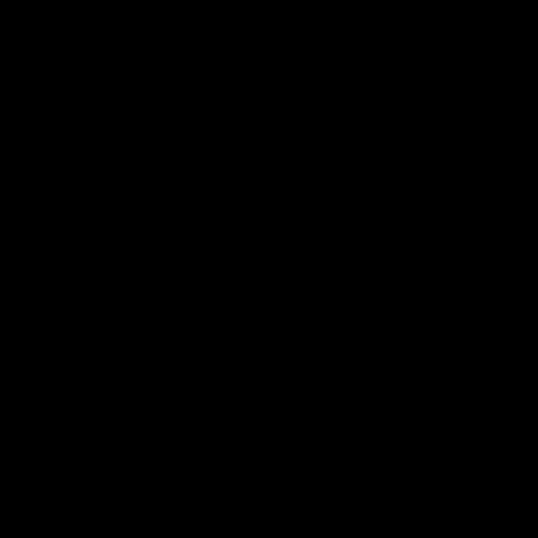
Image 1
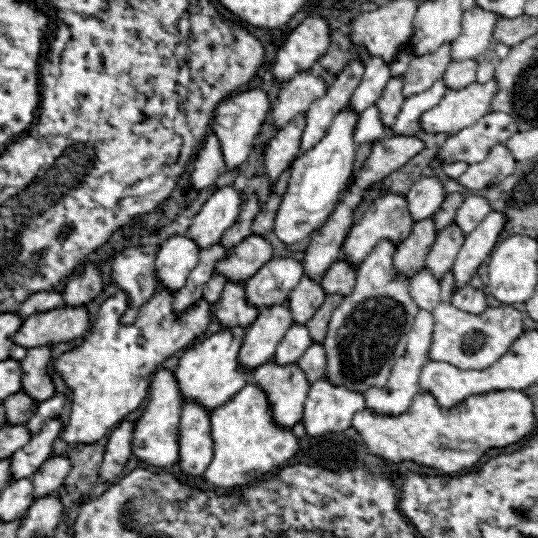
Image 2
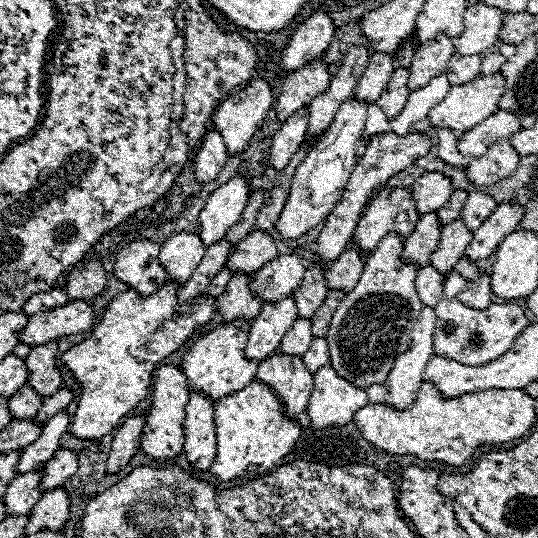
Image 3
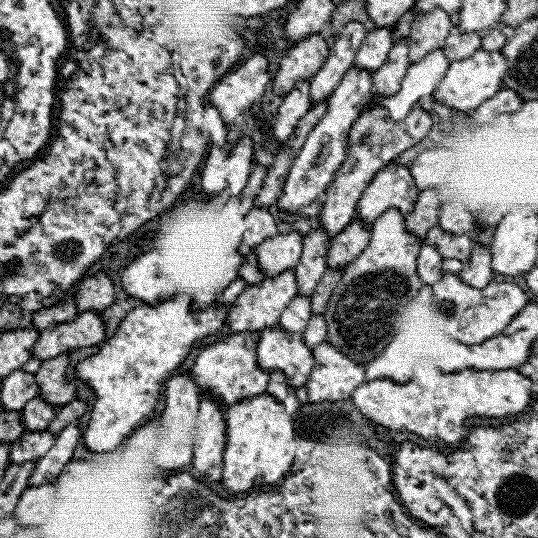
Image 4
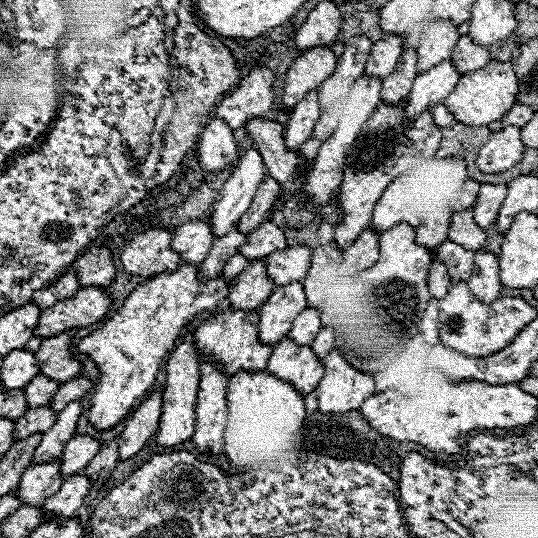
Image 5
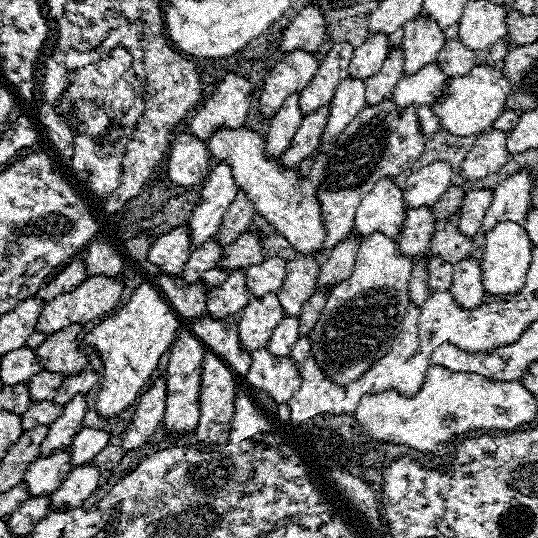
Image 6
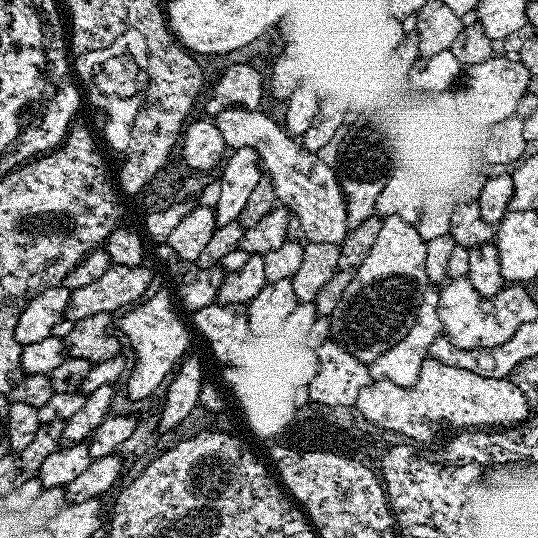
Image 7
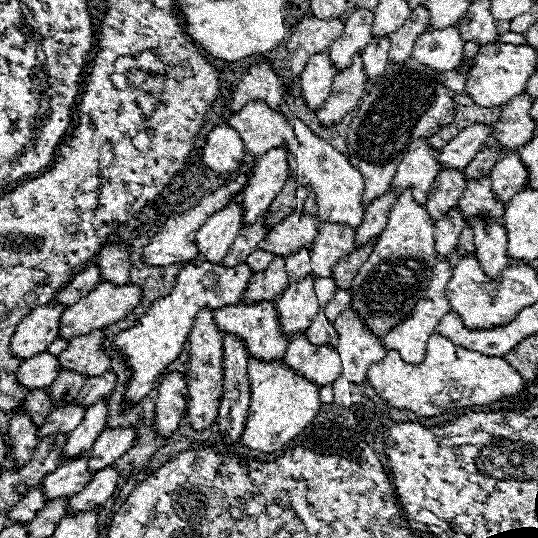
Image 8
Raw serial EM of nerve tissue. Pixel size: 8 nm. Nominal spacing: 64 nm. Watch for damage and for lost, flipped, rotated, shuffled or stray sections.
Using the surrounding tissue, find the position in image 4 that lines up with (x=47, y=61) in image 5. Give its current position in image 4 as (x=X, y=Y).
(x=52, y=79)

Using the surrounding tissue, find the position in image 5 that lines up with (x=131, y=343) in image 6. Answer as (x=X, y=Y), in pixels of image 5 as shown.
(x=135, y=343)

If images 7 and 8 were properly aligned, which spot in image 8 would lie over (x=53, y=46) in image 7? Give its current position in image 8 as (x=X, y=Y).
(x=41, y=66)

